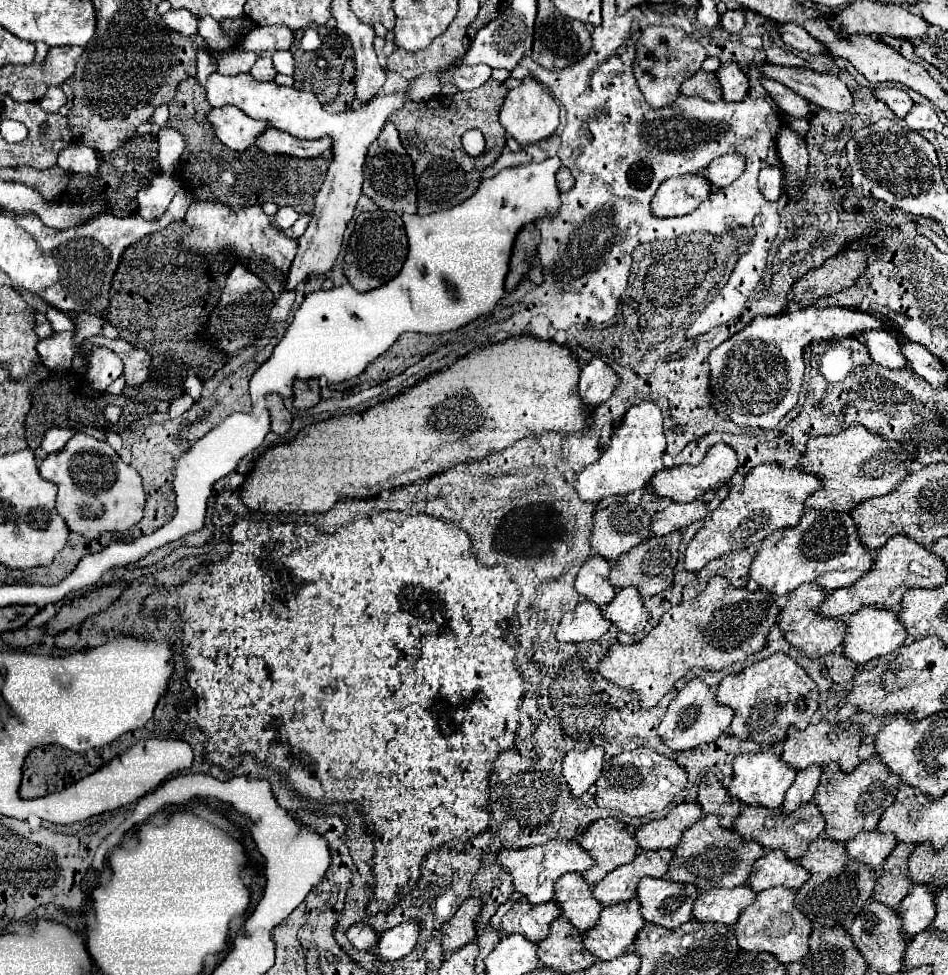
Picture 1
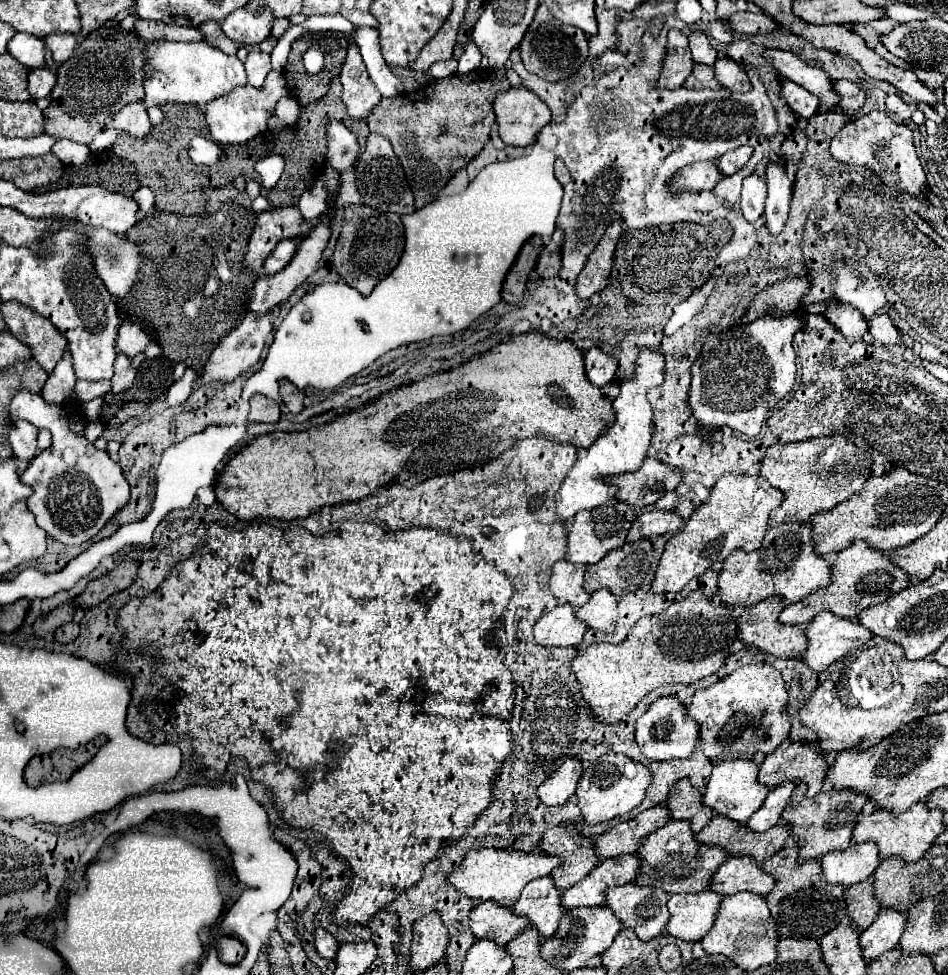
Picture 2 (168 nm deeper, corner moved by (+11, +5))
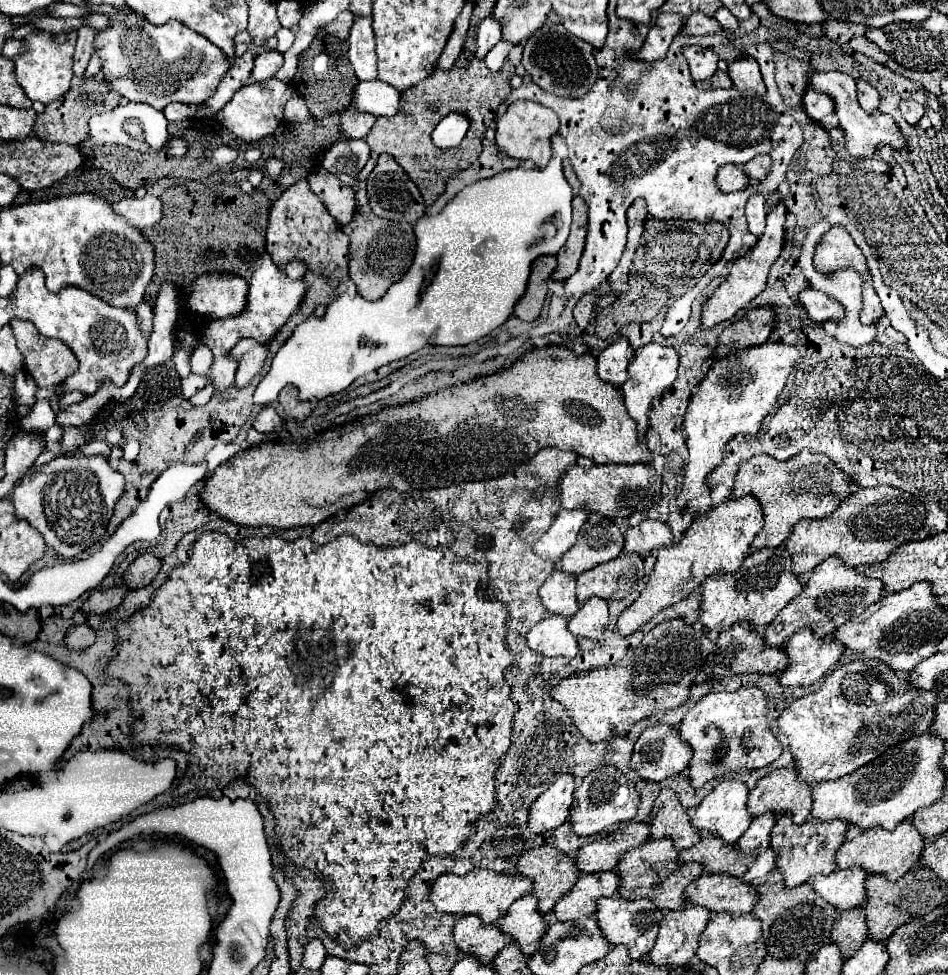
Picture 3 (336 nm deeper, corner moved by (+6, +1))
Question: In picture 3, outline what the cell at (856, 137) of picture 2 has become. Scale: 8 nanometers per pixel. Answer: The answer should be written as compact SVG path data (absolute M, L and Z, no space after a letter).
M813 72L809 82L815 90L825 92L835 100L835 116L839 118L839 126L845 132L845 140L847 140L845 144L847 144L847 150L851 156L873 156L873 152L877 150L879 144L889 144L899 150L907 148L905 138L891 116L877 114L877 112L867 114L865 110L861 110L861 106L857 104L857 92L855 92L857 80L853 76L843 74L843 72Z

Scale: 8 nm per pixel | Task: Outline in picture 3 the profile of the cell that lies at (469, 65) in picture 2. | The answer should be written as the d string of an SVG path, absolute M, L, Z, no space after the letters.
M487 16L477 30L477 58L485 58L485 54L501 40L501 24L495 20L495 16Z

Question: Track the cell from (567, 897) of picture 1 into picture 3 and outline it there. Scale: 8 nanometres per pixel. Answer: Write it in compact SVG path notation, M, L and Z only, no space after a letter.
M531 894L515 900L497 926L503 934L509 934L513 942L519 944L523 956L527 958L535 954L539 938L547 930L545 918L537 912L537 898Z

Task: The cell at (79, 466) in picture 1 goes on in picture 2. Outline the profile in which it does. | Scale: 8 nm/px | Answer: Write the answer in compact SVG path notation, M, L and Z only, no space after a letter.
M18 392L10 404L10 418L12 421L19 419L32 422L38 429L46 428L52 432L52 446L44 452L40 452L36 458L32 458L30 466L24 470L20 480L24 484L30 484L34 488L34 494L28 500L28 508L36 516L36 524L44 528L52 538L60 540L62 544L74 546L74 544L84 544L90 538L94 538L104 524L130 502L130 484L126 482L120 464L112 462L106 450L98 450L92 442L88 442L84 436L78 436L70 432L68 416L60 406L46 403L38 394L32 392Z

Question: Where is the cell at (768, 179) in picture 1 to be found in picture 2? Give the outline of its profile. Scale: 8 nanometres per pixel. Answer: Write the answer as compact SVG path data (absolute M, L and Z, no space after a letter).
M758 174L744 178L742 186L742 212L748 222L756 222L764 212L766 200L766 182Z

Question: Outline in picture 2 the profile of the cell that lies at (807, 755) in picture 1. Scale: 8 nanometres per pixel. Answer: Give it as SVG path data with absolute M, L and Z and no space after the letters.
M786 740L772 754L766 754L758 780L770 788L782 784L784 780L802 780L808 784L806 794L812 798L822 790L826 768L830 768L830 764L818 748L808 752L792 752L792 742Z

